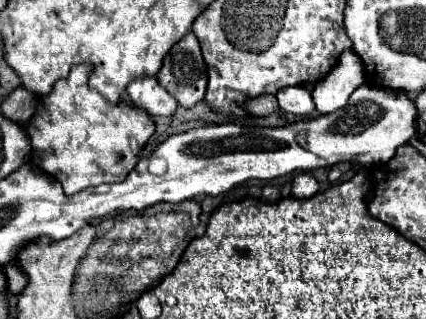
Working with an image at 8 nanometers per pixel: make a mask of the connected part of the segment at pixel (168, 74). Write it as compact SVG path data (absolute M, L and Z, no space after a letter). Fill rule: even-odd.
M187 33L165 55L163 69L159 69L157 79L181 107L189 109L205 97L207 65L193 33Z

